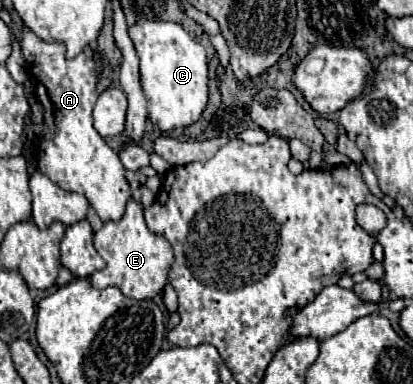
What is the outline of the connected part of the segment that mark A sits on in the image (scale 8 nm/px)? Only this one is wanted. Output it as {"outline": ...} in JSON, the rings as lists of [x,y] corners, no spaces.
{"outline":[[[23,28],[21,50],[31,74],[37,78],[37,98],[45,108],[45,134],[39,140],[39,172],[63,190],[83,194],[103,222],[119,220],[127,202],[133,200],[135,194],[145,194],[143,208],[151,206],[155,194],[145,186],[131,188],[119,154],[105,144],[93,126],[91,112],[97,102],[95,84],[105,68],[101,60],[93,60],[93,48],[89,46],[69,60],[65,58],[65,46],[61,42],[43,42],[31,30]]]}

